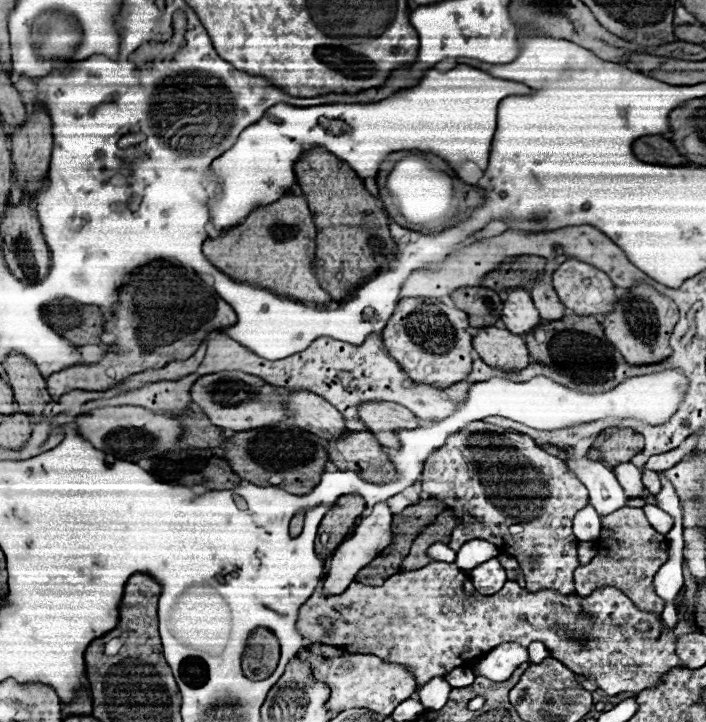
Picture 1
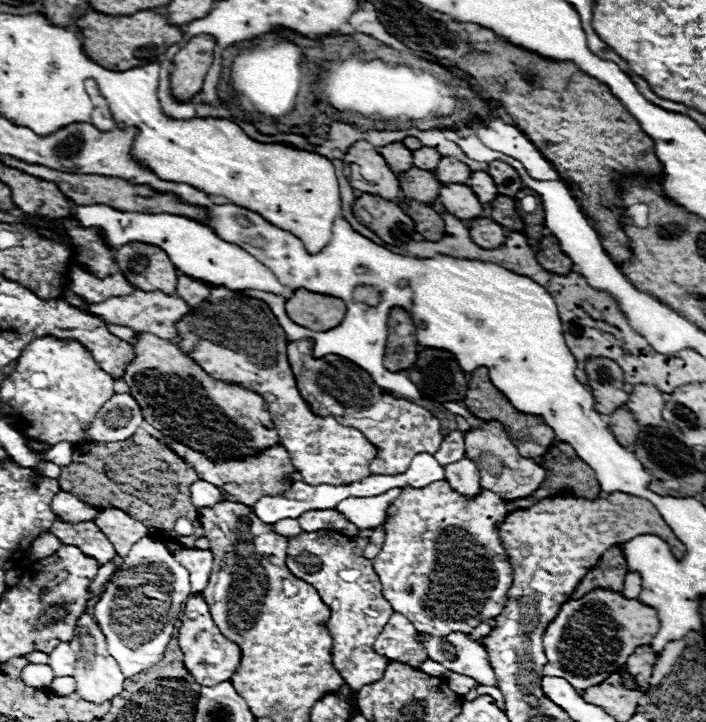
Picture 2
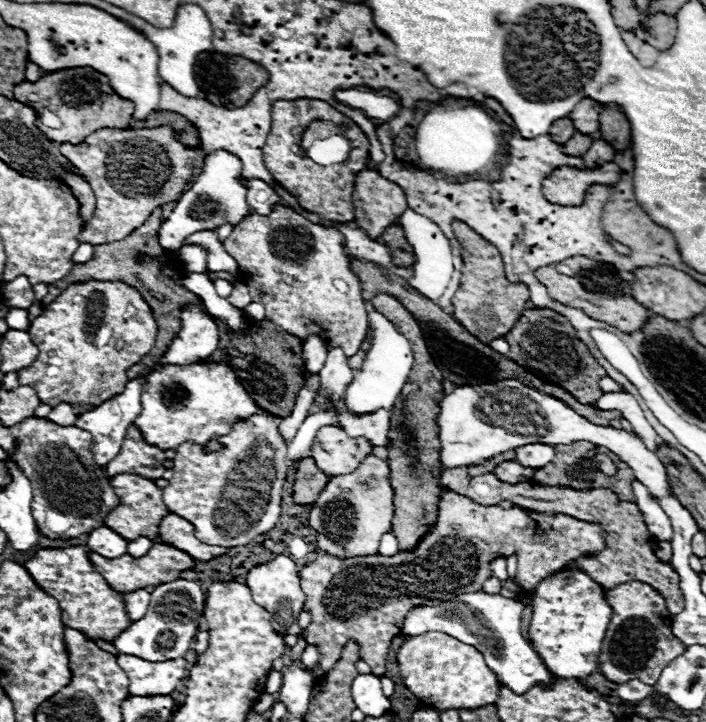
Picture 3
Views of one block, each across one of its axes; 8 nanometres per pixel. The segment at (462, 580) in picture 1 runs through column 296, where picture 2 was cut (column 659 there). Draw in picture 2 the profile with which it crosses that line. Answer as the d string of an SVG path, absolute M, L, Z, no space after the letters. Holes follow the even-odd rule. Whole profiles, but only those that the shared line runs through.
M592 590L580 600L568 600L560 608L560 614L548 624L544 634L548 664L542 674L564 678L576 690L586 690L616 672L634 648L650 644L658 630L660 620L652 606L644 606L640 600L630 600L610 590Z

